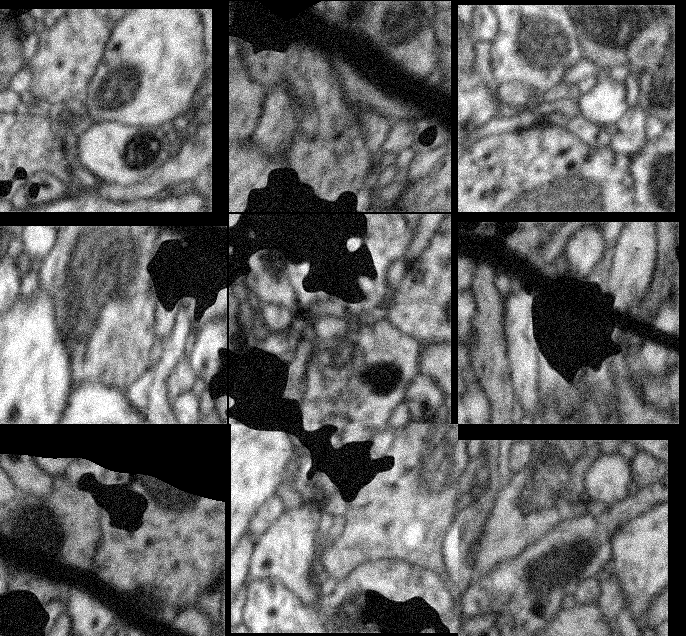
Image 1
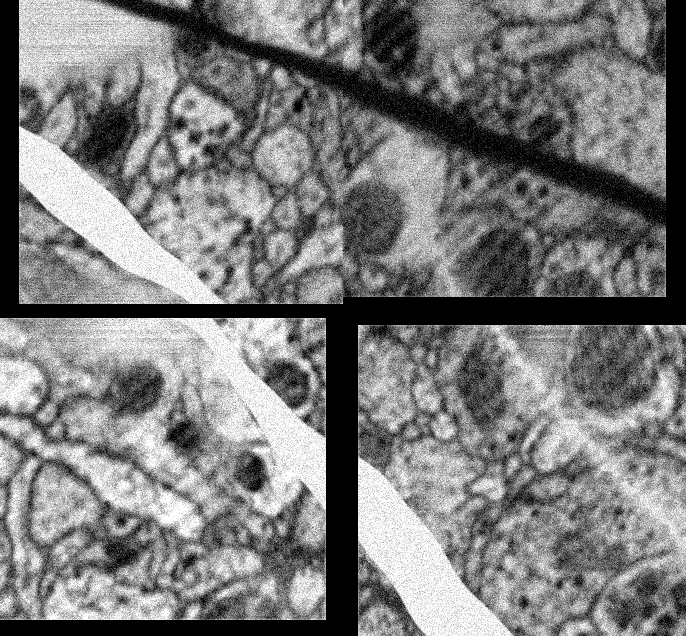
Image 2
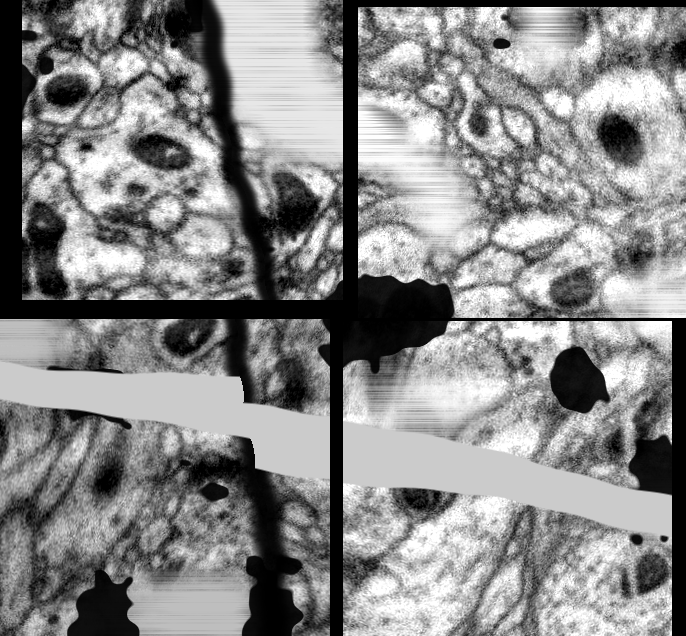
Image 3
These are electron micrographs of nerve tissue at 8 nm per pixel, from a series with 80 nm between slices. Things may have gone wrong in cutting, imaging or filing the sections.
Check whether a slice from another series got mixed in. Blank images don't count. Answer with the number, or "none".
3

